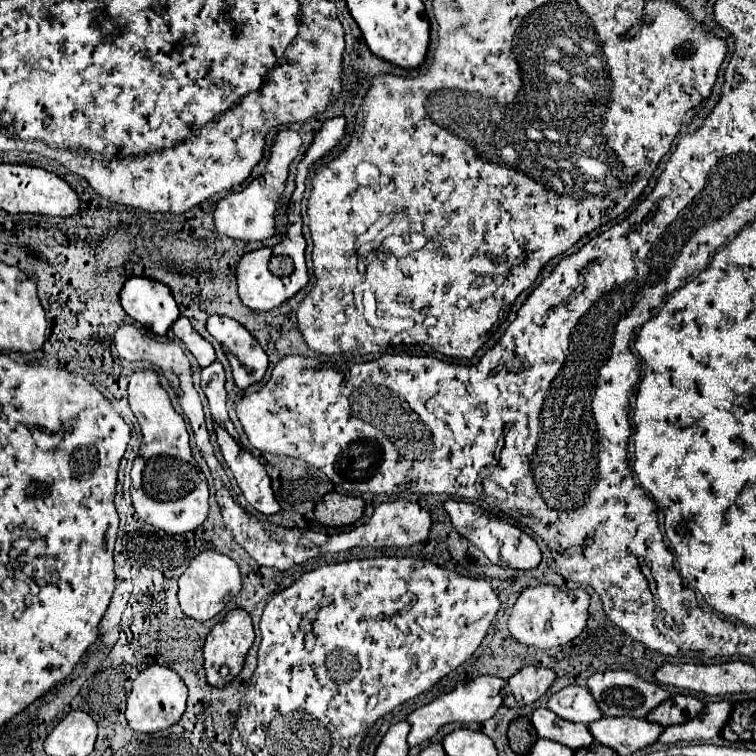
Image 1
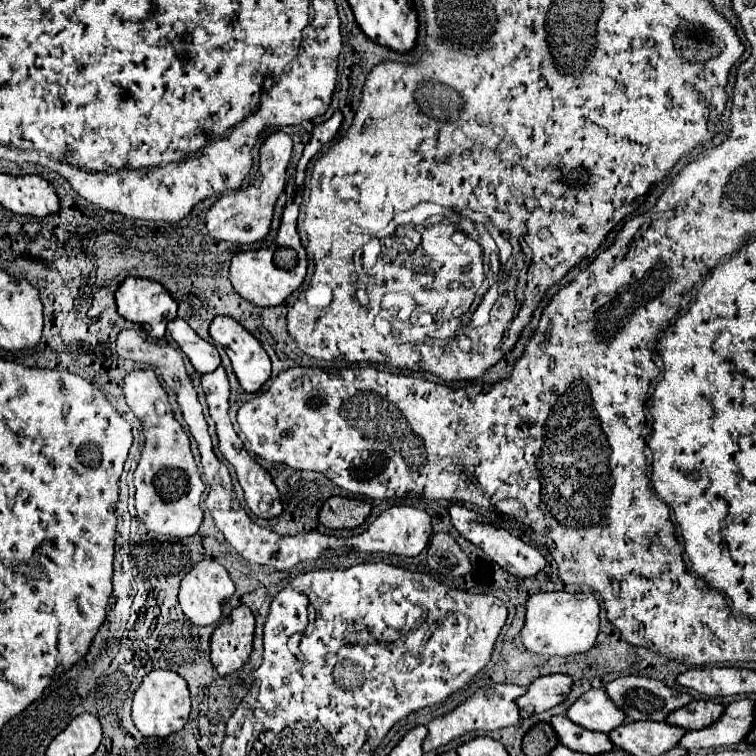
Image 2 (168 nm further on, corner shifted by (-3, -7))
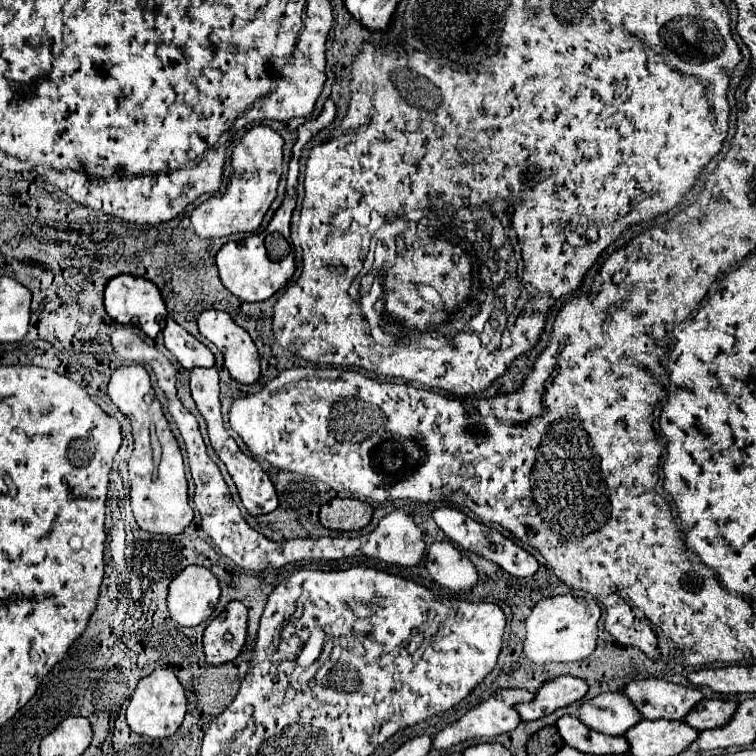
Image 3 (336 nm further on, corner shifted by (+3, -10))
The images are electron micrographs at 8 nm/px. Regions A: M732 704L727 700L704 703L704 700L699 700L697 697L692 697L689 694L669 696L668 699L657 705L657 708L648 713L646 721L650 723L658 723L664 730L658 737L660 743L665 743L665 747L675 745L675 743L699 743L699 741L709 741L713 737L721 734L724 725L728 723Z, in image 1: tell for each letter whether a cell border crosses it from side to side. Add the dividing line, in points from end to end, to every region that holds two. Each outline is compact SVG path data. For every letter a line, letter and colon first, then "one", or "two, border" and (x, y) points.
A: two, border (705, 703), (695, 716), (664, 728)

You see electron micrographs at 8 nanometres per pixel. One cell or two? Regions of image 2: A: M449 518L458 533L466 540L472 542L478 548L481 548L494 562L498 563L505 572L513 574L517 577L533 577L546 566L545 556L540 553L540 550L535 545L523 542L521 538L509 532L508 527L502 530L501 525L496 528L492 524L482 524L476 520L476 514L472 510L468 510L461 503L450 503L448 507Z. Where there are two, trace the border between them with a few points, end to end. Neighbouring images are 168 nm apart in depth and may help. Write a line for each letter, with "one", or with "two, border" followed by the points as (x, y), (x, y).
A: one

